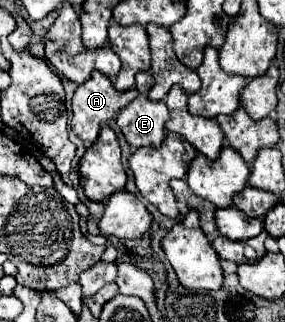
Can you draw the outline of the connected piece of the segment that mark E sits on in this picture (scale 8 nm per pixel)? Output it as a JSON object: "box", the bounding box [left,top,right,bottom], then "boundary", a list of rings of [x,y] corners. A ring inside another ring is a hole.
{"box":[117,71,169,147],"boundary":[[[151,71],[137,73],[135,81],[139,95],[117,115],[117,125],[131,147],[159,147],[165,139],[165,121],[169,119],[167,105],[147,99],[153,87]]]}

